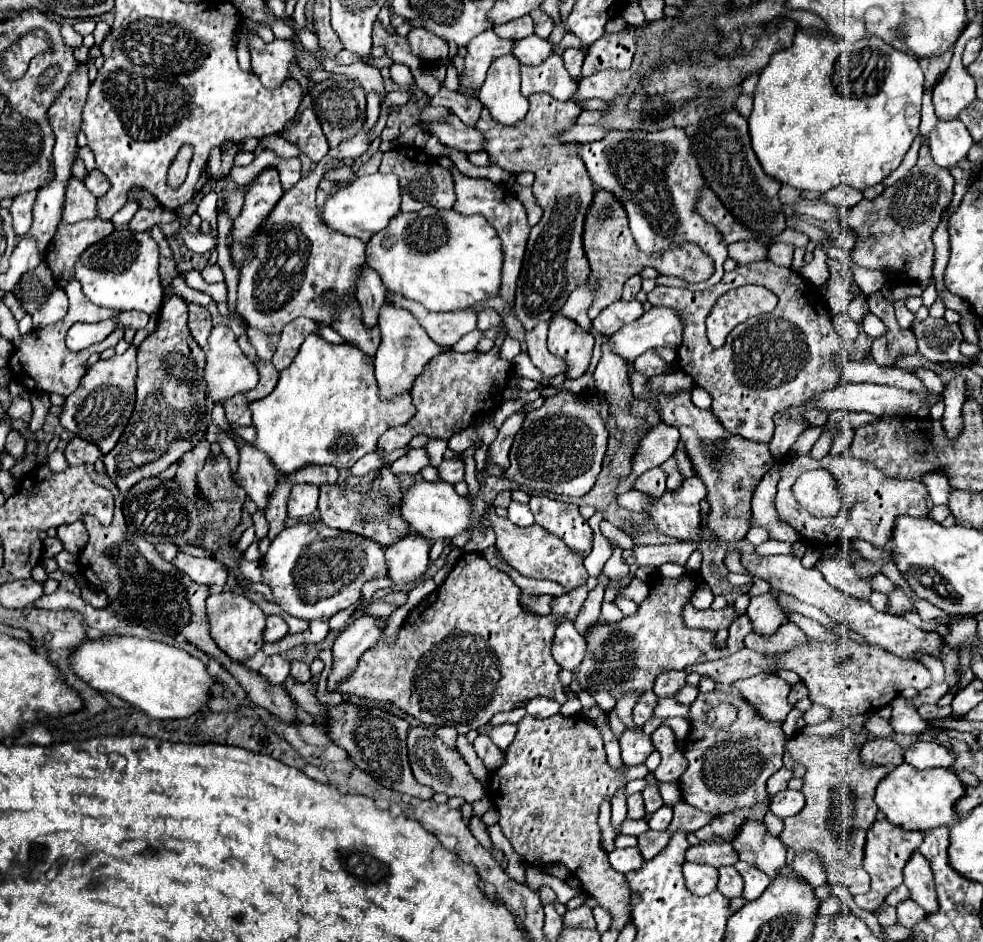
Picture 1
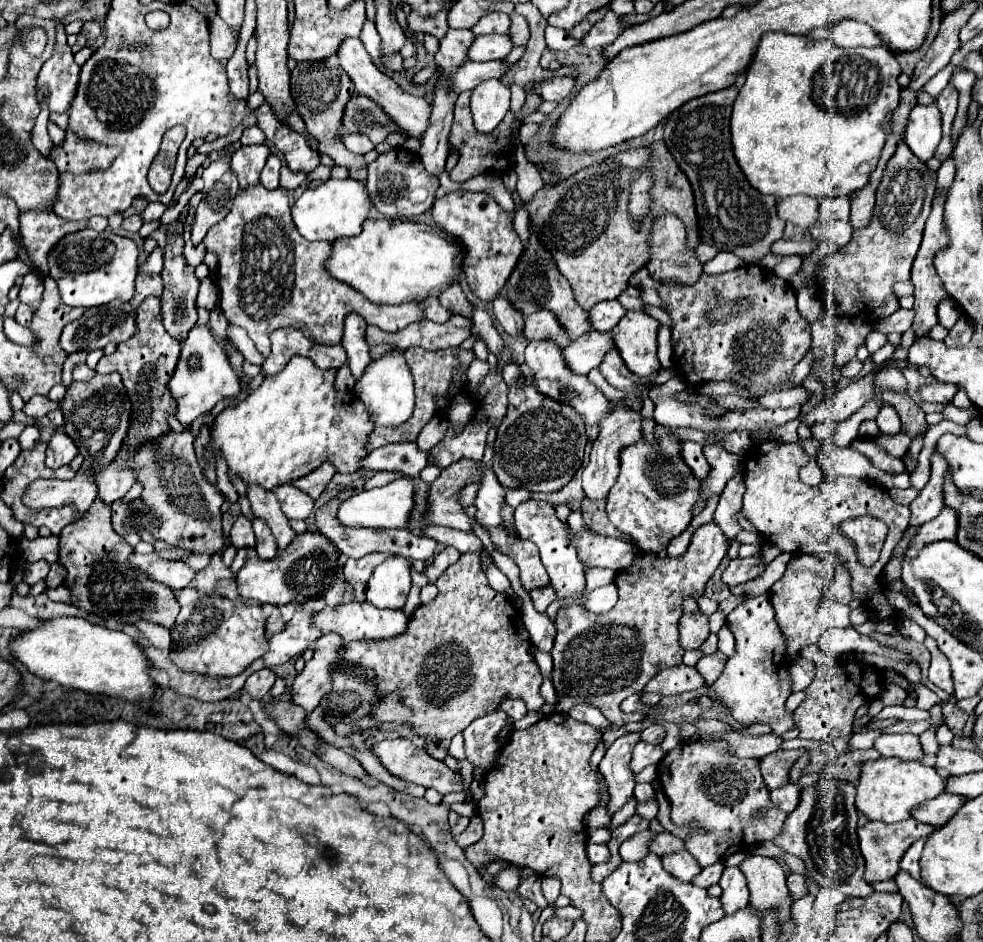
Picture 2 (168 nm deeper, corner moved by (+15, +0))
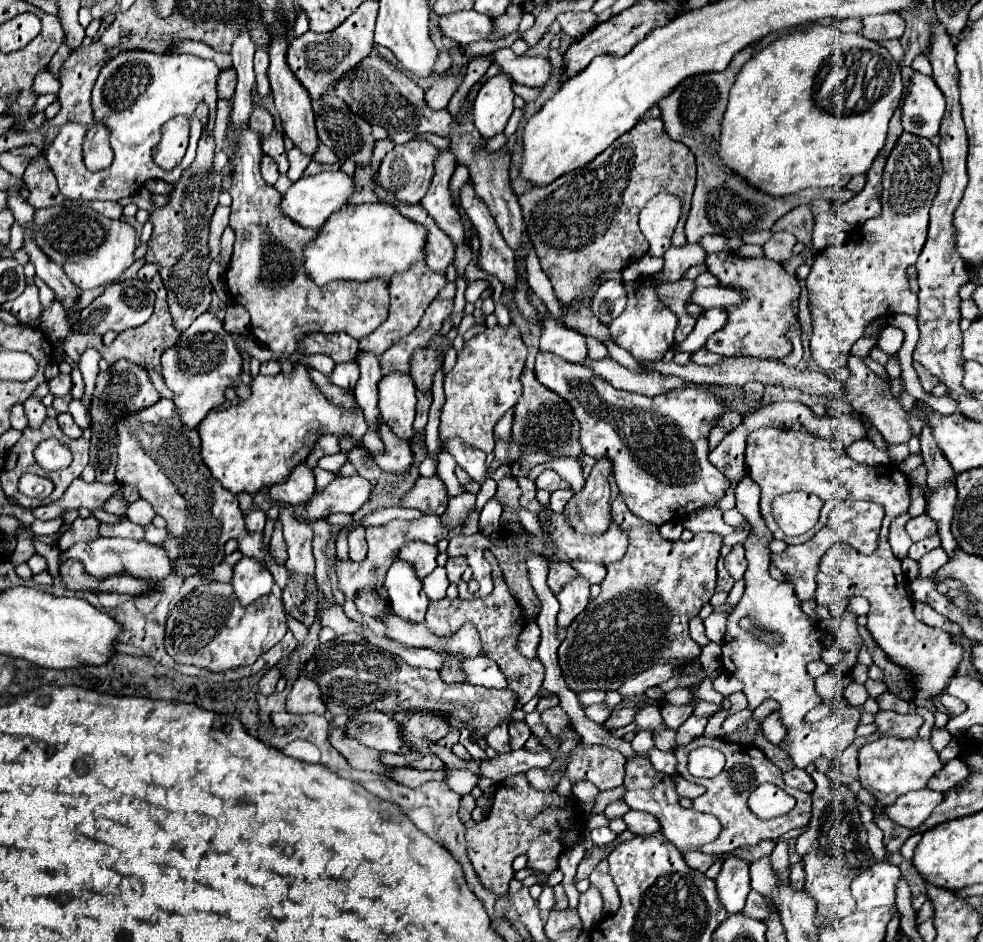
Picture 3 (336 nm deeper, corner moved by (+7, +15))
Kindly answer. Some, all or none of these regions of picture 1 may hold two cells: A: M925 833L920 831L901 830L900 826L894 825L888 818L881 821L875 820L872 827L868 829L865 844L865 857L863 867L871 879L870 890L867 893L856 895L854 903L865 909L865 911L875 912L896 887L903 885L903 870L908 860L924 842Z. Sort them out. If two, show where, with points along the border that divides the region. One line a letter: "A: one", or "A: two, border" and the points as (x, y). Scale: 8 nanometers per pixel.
A: one

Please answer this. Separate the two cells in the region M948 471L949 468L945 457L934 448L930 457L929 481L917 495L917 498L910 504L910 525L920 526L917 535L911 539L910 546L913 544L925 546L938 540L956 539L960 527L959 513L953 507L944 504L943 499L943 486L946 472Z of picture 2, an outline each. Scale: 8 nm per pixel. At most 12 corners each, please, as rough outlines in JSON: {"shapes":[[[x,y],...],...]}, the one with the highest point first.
{"shapes":[[[936,448],[930,476],[910,504],[910,525],[932,521],[944,506],[948,464]],[[944,504],[939,515],[920,525],[910,546],[956,539],[959,513]]]}

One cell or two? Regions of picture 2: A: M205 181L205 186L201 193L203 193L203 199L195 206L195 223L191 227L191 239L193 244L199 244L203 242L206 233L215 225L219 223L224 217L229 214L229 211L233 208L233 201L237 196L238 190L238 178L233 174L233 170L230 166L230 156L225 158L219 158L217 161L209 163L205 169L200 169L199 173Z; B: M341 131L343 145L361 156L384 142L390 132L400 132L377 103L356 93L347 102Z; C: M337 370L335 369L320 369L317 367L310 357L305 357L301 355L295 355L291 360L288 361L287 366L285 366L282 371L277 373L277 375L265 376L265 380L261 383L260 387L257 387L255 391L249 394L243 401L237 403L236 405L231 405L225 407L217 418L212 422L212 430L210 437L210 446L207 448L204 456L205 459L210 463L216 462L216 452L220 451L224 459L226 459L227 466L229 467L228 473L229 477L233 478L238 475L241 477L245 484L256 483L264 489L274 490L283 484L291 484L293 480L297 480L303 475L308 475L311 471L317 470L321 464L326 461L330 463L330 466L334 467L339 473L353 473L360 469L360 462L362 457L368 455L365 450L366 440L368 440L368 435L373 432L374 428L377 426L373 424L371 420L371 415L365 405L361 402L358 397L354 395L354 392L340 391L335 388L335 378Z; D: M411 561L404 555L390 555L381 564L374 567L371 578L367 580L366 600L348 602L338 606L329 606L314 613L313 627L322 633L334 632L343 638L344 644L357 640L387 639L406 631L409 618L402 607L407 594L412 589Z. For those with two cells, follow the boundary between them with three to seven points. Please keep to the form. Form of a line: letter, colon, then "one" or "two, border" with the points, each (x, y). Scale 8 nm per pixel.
A: one
B: two, border (343, 133), (361, 132), (374, 144)
C: one
D: two, border (365, 600), (380, 608), (396, 608), (401, 610)

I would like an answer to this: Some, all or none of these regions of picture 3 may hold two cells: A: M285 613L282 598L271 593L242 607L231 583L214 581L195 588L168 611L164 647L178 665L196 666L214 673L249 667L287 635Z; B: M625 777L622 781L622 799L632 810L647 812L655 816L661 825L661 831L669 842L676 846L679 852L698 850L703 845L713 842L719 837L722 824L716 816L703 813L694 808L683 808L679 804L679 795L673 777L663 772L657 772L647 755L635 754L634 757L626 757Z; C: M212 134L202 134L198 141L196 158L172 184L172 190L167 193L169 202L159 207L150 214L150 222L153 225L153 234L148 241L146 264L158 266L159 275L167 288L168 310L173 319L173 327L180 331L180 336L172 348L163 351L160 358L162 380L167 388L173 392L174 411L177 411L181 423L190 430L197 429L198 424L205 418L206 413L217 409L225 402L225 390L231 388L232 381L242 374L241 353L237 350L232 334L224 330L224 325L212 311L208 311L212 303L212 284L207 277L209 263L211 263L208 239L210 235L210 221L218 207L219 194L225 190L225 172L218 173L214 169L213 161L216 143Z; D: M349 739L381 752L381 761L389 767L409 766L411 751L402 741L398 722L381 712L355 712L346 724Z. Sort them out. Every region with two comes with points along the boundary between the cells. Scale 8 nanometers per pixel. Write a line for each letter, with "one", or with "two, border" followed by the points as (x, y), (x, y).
A: one
B: one
C: two, border (207, 311), (205, 310), (201, 313), (180, 332)
D: two, border (381, 752), (404, 753), (408, 757)

